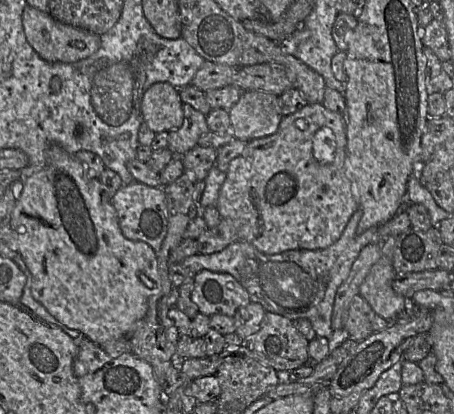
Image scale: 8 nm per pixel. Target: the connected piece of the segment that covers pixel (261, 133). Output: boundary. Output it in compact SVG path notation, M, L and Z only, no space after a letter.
M243 91L228 112L233 136L245 142L276 133L284 117L280 97L264 91Z

